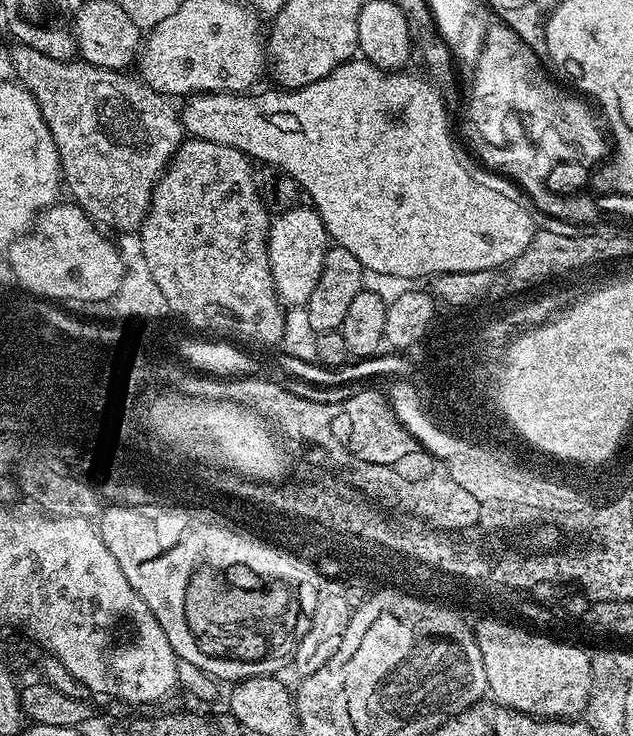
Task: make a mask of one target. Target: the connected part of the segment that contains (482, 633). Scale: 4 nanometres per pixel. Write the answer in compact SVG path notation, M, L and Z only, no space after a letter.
M498 620L475 625L482 653L488 691L495 703L541 719L573 719L580 716L588 682L594 678L591 655L573 643L550 638Z

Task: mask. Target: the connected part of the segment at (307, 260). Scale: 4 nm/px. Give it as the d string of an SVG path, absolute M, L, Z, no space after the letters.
M297 206L289 212L279 213L271 221L268 230L268 257L274 278L276 293L285 305L307 305L314 286L318 286L318 274L322 274L322 262L330 247L330 237L322 218L311 206Z

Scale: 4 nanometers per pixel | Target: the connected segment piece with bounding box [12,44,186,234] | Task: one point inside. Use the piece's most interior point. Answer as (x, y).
(116, 135)

